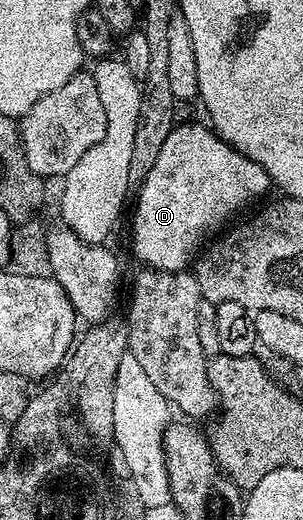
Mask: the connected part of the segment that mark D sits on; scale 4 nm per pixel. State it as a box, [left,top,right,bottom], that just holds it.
[130,123,271,270]

